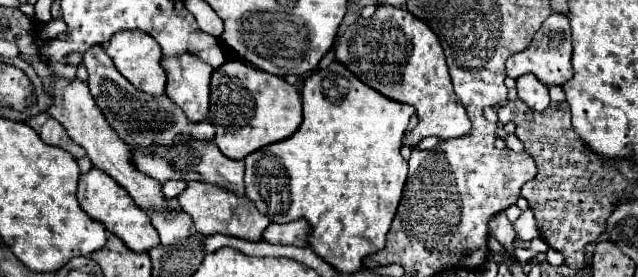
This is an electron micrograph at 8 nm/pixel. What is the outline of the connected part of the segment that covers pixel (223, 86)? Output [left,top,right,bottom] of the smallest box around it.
[209,58,301,160]

